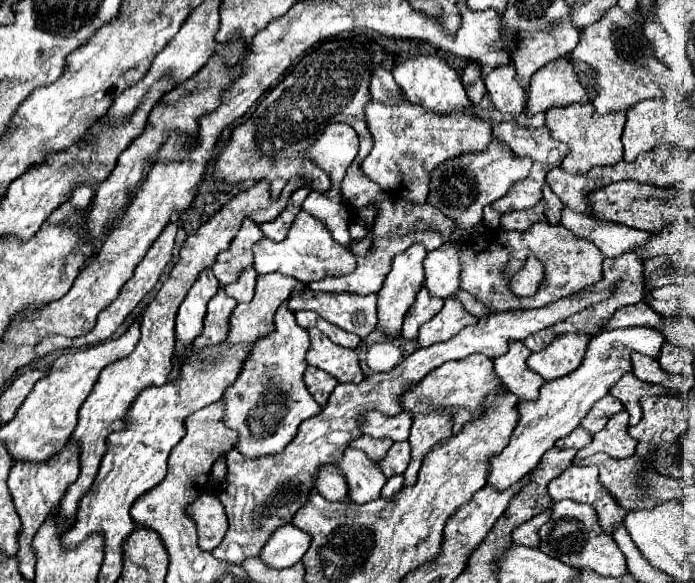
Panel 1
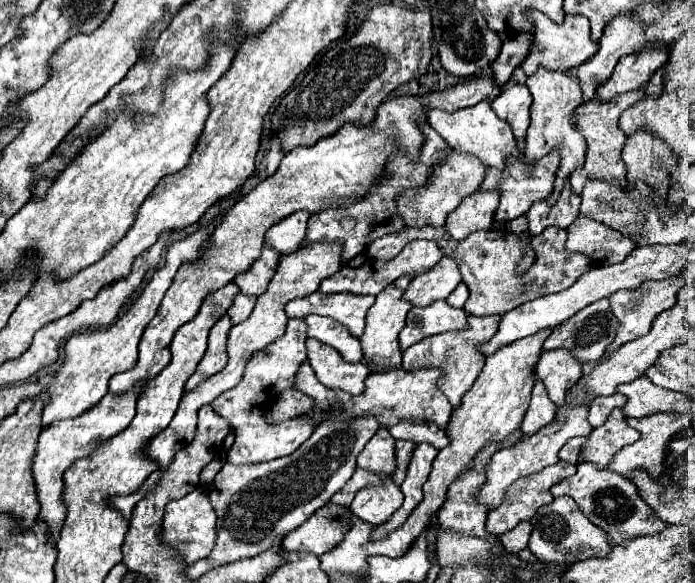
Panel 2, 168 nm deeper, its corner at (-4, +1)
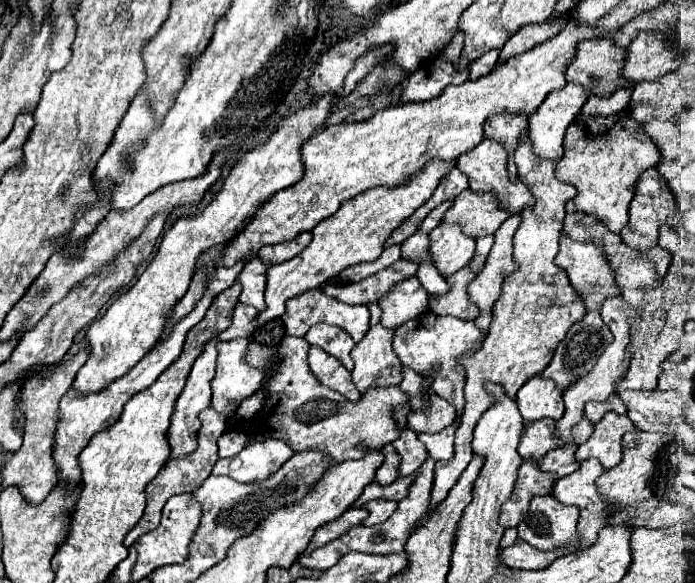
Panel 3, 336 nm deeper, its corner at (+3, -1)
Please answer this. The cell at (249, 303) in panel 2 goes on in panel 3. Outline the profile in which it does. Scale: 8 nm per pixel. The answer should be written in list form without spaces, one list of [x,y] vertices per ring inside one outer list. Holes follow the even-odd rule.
[[[239,303],[235,307],[235,311],[233,311],[231,325],[219,335],[219,339],[221,341],[231,341],[231,339],[239,339],[239,337],[249,339],[253,335],[253,331],[255,331],[255,325],[253,325],[255,317],[257,317],[257,309],[253,309],[251,305]]]

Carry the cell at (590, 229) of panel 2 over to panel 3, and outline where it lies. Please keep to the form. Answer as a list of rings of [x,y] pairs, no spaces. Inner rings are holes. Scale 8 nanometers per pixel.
[[[563,233],[561,247],[559,247],[555,261],[559,267],[563,267],[567,271],[573,289],[583,295],[585,311],[597,311],[599,313],[605,299],[619,295],[619,289],[615,287],[615,279],[613,279],[613,271],[611,271],[609,263],[605,261],[603,253],[595,245],[581,245],[581,243],[573,241],[567,233]],[[589,285],[593,285],[593,287],[589,287]]]

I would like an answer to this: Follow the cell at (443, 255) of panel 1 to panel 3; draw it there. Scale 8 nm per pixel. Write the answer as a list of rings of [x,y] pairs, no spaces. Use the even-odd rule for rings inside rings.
[[[417,277],[401,281],[387,295],[379,299],[381,323],[387,329],[397,329],[403,323],[425,313],[429,305],[429,293],[421,287]]]

